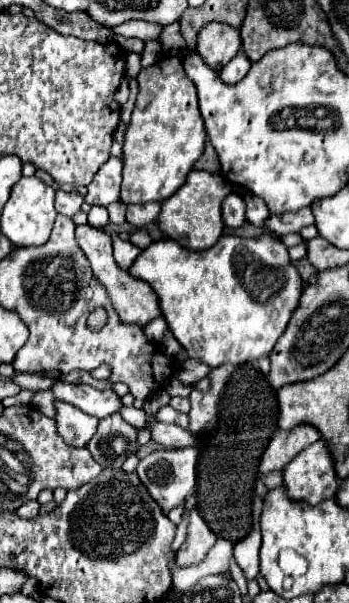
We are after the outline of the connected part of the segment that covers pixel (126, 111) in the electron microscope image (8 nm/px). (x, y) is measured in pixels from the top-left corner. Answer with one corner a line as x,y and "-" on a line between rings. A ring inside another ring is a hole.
128,77
129,87
130,87
130,95
127,103
121,107
121,123
127,127
129,125
129,119
131,119
132,111
135,106
135,101
139,92
137,79
131,79

